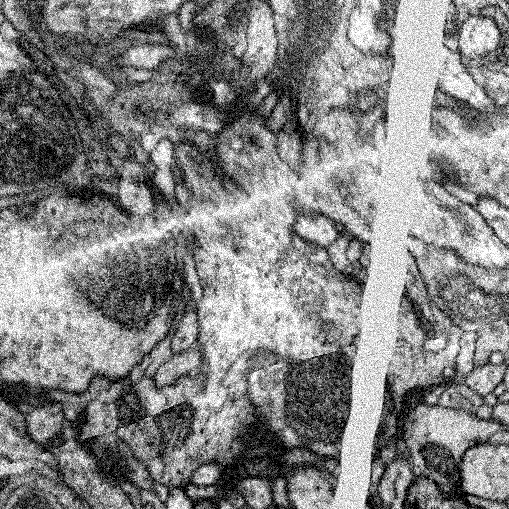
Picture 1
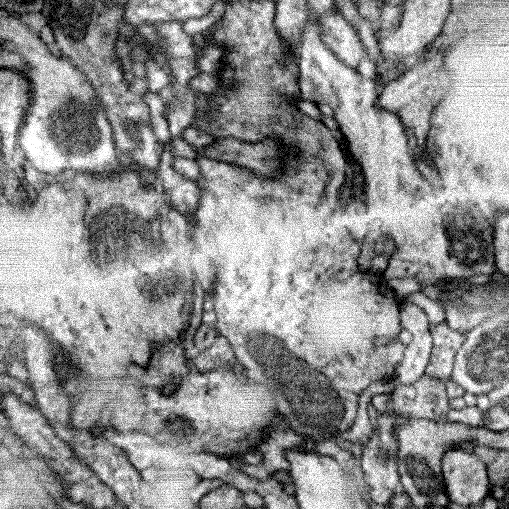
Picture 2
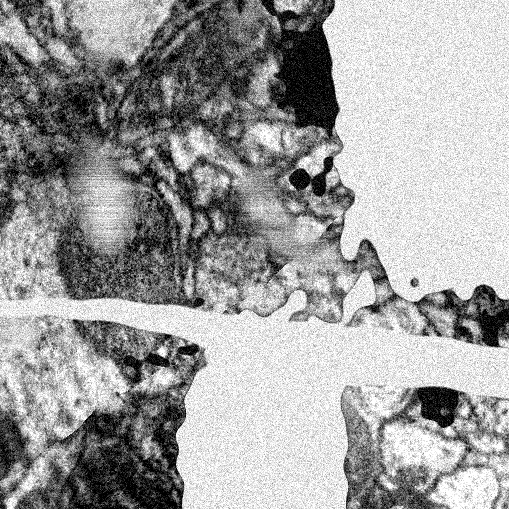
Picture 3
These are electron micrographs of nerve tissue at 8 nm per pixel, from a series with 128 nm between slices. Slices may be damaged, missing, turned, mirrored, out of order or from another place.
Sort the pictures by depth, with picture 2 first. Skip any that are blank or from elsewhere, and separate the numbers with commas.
2, 1, 3

